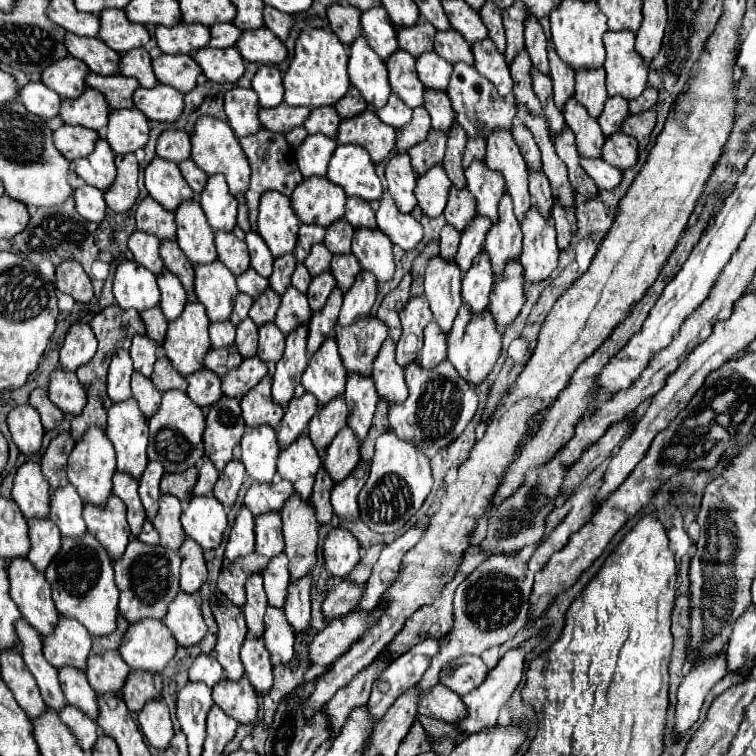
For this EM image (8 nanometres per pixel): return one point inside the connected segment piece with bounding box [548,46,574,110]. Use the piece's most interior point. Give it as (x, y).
(562, 76)

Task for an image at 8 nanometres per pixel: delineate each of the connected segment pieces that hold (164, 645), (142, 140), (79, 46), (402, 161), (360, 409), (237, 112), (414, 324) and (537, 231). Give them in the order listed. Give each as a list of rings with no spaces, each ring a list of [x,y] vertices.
[[[162,620],[132,622],[120,644],[120,654],[130,668],[160,672],[176,654],[176,640]]]
[[[138,108],[110,110],[108,114],[108,144],[116,154],[136,152],[148,142],[148,120]]]
[[[66,34],[64,44],[70,56],[82,60],[90,72],[110,76],[118,72],[120,54],[108,48],[100,38],[80,38],[76,34]]]
[[[400,152],[390,158],[390,162],[386,164],[386,180],[388,180],[388,192],[396,200],[400,212],[410,214],[416,206],[416,198],[414,198],[416,174],[412,170],[408,154]]]
[[[350,372],[344,396],[346,396],[346,402],[350,406],[348,426],[356,432],[356,436],[360,440],[364,440],[368,430],[370,430],[372,416],[374,416],[376,402],[378,402],[378,392],[376,392],[372,376]]]
[[[230,88],[224,94],[224,112],[228,116],[228,124],[232,126],[234,134],[250,136],[252,132],[260,130],[258,120],[258,96],[252,88]]]
[[[424,294],[412,296],[406,302],[402,312],[402,336],[396,348],[396,360],[400,366],[418,358],[418,350],[422,346],[422,330],[432,320],[432,312]]]
[[[532,204],[522,220],[524,248],[520,262],[524,266],[526,278],[524,286],[538,284],[556,270],[560,248],[556,246],[556,230],[552,220],[544,218],[538,208]]]

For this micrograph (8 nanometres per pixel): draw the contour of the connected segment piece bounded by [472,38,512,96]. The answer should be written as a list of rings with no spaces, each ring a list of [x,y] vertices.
[[[490,38],[474,42],[472,54],[474,54],[474,68],[496,86],[500,96],[508,96],[512,92],[510,70],[504,54],[496,50],[494,42]]]

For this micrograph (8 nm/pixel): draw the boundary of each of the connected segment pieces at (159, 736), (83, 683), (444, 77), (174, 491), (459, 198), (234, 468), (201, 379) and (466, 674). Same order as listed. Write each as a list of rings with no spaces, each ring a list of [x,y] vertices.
[[[162,698],[156,700],[148,700],[144,704],[144,708],[138,712],[138,722],[142,728],[142,734],[148,738],[150,746],[164,750],[172,738],[172,720],[170,720],[170,712],[168,706]]]
[[[58,668],[58,680],[62,686],[62,692],[68,700],[68,704],[80,708],[84,714],[96,718],[96,692],[92,692],[92,686],[88,684],[84,670],[80,668]]]
[[[424,52],[422,56],[416,58],[416,72],[424,86],[446,90],[452,74],[452,64],[442,60],[436,52]]]
[[[196,466],[184,470],[184,472],[164,474],[162,482],[160,482],[160,492],[176,496],[180,502],[188,502],[192,498],[192,488],[194,488],[196,480],[198,480]]]
[[[450,188],[444,216],[458,232],[462,232],[466,228],[466,224],[476,216],[476,200],[468,192],[468,188],[462,188],[462,190]]]
[[[230,460],[224,468],[224,472],[220,472],[218,482],[214,484],[214,496],[220,500],[222,506],[230,508],[238,496],[238,490],[244,482],[244,464],[242,460]]]
[[[200,368],[198,372],[190,374],[188,378],[188,396],[192,398],[194,404],[198,406],[212,406],[216,400],[220,400],[222,390],[220,390],[220,378],[216,372],[208,368]]]
[[[460,656],[452,668],[440,672],[440,682],[458,696],[464,696],[472,688],[478,688],[484,682],[486,674],[488,666],[478,656]]]

